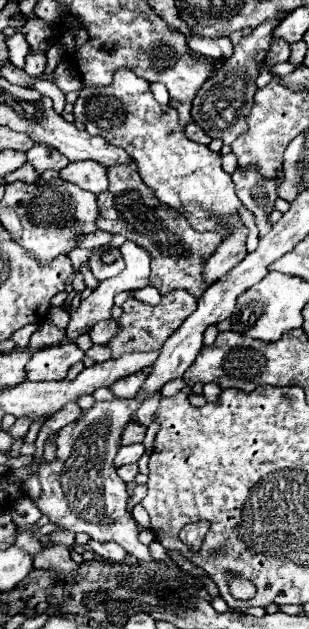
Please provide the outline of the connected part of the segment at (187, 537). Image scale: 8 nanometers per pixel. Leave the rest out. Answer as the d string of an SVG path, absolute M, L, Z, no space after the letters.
M200 521L186 525L180 532L179 538L184 544L192 546L192 550L199 550L210 528L210 523Z

